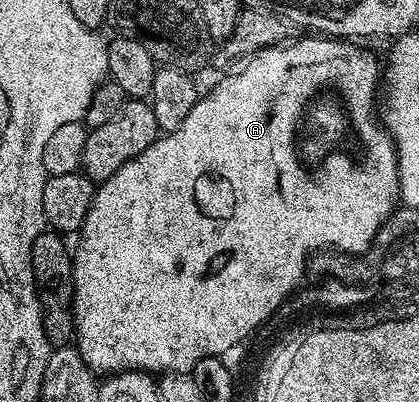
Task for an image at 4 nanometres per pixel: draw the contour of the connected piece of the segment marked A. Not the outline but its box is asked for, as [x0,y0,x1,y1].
[71,37,400,377]

